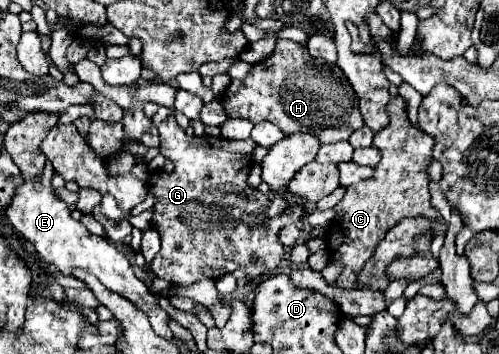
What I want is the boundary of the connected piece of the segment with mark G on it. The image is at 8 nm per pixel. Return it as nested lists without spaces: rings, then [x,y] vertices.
[[[174,116],[158,125],[160,131],[160,151],[174,163],[170,173],[154,171],[146,181],[150,193],[156,197],[152,227],[162,239],[162,249],[152,261],[152,271],[156,277],[170,281],[176,287],[188,287],[200,279],[220,279],[240,265],[246,267],[246,275],[272,275],[284,257],[284,247],[278,241],[278,231],[288,223],[298,223],[304,217],[304,209],[288,209],[278,193],[260,193],[246,185],[246,177],[252,165],[254,141],[230,141],[218,137],[188,137],[176,122]]]

